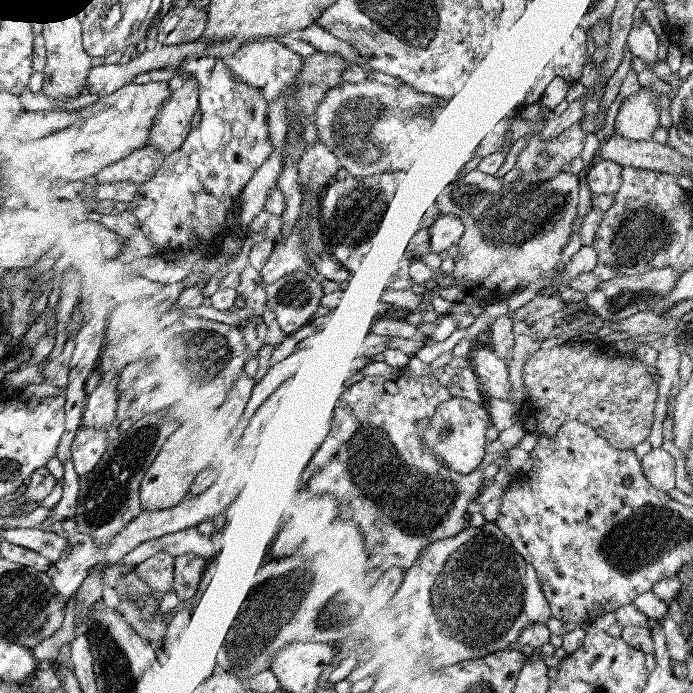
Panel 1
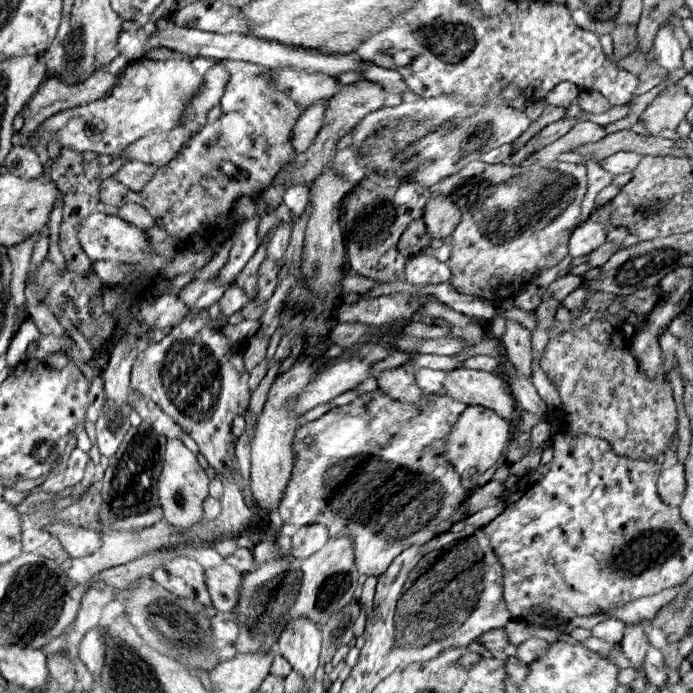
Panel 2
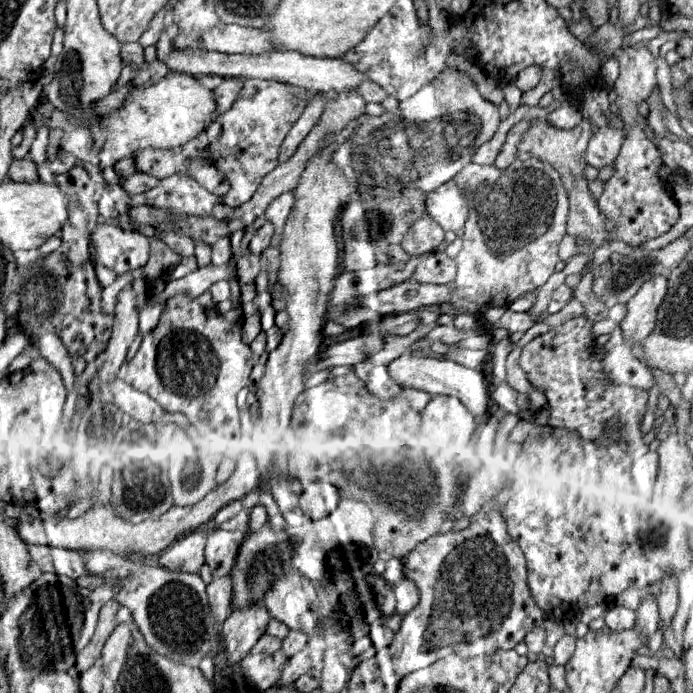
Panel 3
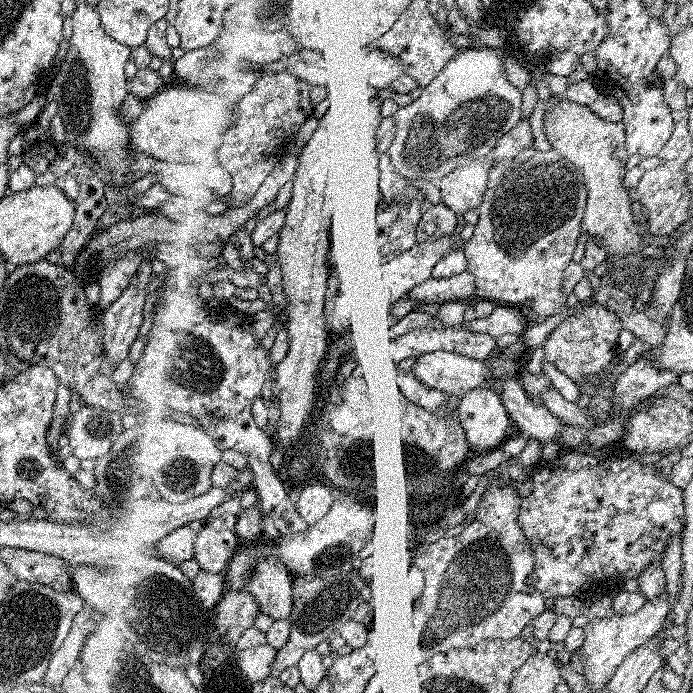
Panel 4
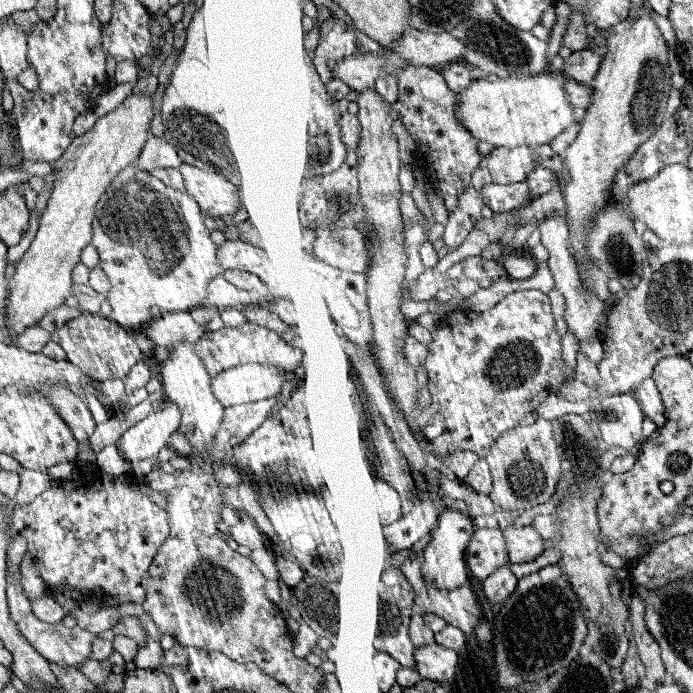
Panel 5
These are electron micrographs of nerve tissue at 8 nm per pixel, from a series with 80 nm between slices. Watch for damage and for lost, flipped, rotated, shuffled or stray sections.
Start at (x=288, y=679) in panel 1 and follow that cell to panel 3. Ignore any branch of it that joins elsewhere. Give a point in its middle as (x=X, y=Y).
(x=293, y=601)

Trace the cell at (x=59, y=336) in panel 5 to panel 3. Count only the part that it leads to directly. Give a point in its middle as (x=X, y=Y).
(x=557, y=359)

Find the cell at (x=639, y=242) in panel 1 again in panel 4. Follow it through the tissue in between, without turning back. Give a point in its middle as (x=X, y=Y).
(x=669, y=206)

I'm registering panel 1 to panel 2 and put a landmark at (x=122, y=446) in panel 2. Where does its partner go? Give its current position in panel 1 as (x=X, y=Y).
(x=101, y=456)

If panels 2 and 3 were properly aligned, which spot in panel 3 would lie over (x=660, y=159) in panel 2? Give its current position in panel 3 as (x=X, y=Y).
(x=628, y=155)

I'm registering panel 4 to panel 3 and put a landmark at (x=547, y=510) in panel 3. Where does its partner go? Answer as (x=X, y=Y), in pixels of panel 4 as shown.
(x=558, y=509)

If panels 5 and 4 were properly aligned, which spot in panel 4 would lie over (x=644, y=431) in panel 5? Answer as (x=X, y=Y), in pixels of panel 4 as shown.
(x=65, y=442)

